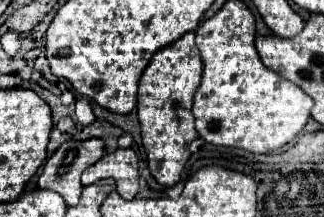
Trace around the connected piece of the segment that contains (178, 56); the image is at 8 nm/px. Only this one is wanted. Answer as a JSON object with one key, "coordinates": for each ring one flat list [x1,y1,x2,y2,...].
{"coordinates":[[188,31,178,41,156,51,140,77,138,119,142,129,142,145,148,155,150,173,160,185,172,187,180,181,180,173,190,157,188,145,198,137,192,117,192,97,200,85,202,69,194,31]]}

